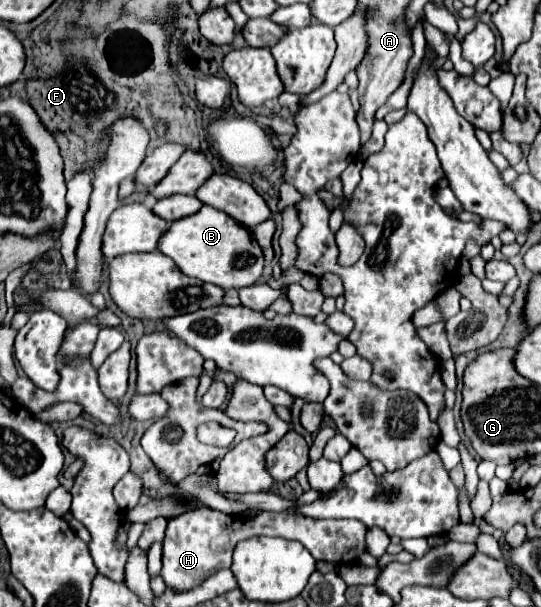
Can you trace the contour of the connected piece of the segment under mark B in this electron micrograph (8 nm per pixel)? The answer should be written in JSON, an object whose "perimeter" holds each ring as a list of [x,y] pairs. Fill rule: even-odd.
{"perimeter":[[[202,205],[196,215],[172,223],[158,247],[164,255],[174,259],[182,273],[214,283],[222,289],[250,287],[260,281],[264,269],[264,253],[260,251],[256,239],[252,239],[250,229],[210,205]]]}

